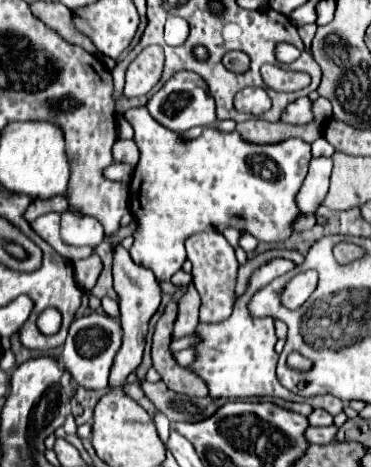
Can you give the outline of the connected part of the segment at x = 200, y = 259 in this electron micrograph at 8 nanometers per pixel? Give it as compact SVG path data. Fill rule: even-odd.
M198 232L186 240L188 260L192 262L192 276L194 286L202 298L200 306L200 322L202 324L216 324L226 320L232 314L232 306L236 302L234 286L238 276L238 260L234 248L220 232Z

